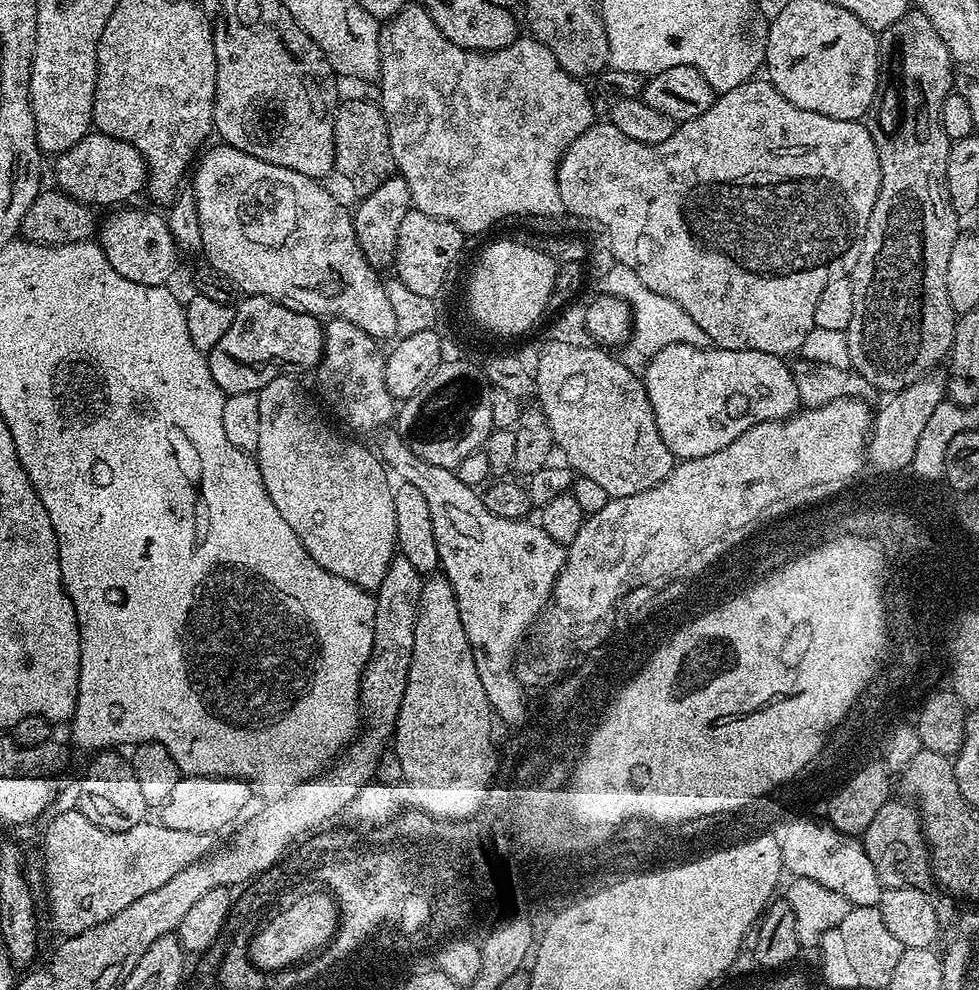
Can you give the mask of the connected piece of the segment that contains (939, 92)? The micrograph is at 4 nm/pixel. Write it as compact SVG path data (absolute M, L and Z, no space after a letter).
M910 10L901 20L894 22L894 26L885 28L879 37L878 43L880 46L881 71L878 92L880 101L873 103L870 109L871 115L867 117L866 123L870 130L870 138L874 138L874 146L878 150L880 189L878 190L878 198L874 202L874 210L870 214L870 222L866 226L866 234L862 242L862 250L858 254L858 262L850 273L852 289L854 290L854 314L850 318L850 326L846 335L850 346L852 371L858 373L862 378L866 378L866 382L872 385L877 393L891 394L901 392L903 388L910 386L918 378L929 375L935 369L932 367L939 360L943 361L948 353L952 351L958 313L950 302L950 294L946 286L946 270L950 270L950 250L954 250L954 242L961 236L962 228L960 228L961 217L956 213L950 202L950 194L946 186L946 158L948 157L950 141L946 130L942 130L942 118L940 117L942 102L953 91L952 68L954 69L954 61L950 50L946 50L946 42L942 42L942 38L938 38L938 30L934 30L930 18L926 18L918 10Z

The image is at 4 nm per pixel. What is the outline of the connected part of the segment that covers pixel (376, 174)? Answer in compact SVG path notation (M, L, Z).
M348 100L337 107L334 118L335 171L357 192L357 197L369 196L382 182L396 172L394 154L390 150L390 134L384 111L379 103L368 100Z

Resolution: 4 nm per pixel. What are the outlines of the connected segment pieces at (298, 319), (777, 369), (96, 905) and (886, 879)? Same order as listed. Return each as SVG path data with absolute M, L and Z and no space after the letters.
M245 295L243 299L235 305L234 322L222 334L222 342L206 354L210 374L224 393L259 393L275 376L296 370L292 368L315 369L324 356L324 324L317 317L295 312L264 296Z
M695 343L666 346L648 361L642 379L658 422L658 434L662 434L662 442L666 442L677 461L706 458L706 454L714 454L714 450L730 446L730 442L746 430L762 422L786 420L801 407L789 361L782 356L762 354L762 350L722 350Z
M79 810L71 811L58 813L44 832L44 880L48 883L48 904L52 907L52 920L61 932L59 935L64 938L77 936L82 930L90 930L90 926L106 922L106 918L114 918L114 914L126 910L130 902L142 898L142 894L150 894L150 890L158 890L158 886L170 882L174 874L186 870L186 866L210 851L209 837L190 830L170 830L159 822L145 822L130 826L125 832L111 832L94 826L94 822Z
M895 800L884 803L877 817L863 832L861 842L884 888L908 885L925 890L930 888L934 878L931 853L920 824L919 812L911 803Z

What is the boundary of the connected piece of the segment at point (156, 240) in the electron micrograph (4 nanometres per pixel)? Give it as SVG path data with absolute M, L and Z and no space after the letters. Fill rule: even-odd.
M120 206L108 217L103 217L98 228L98 243L106 254L106 262L122 274L122 278L130 278L130 282L138 282L142 286L164 286L176 272L176 256L178 249L168 229L167 219L156 212L147 212L144 208Z

